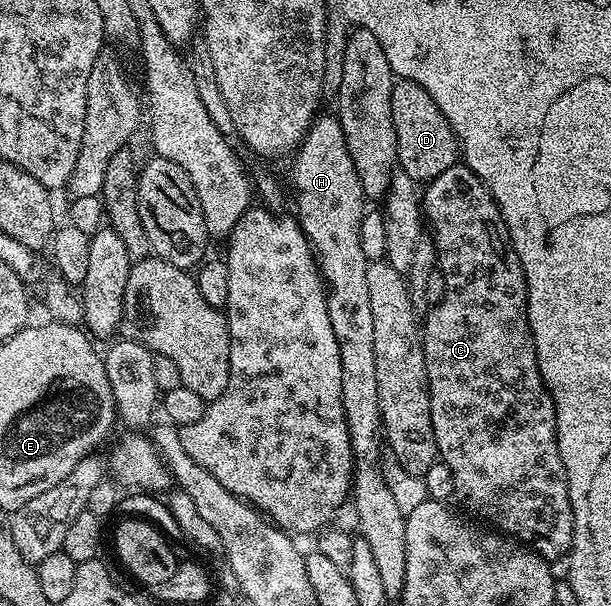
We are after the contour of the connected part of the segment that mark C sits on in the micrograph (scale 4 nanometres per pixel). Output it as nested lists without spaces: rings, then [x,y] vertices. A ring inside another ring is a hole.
[[[458,162],[450,166],[450,170],[443,171],[433,180],[427,181],[422,188],[422,215],[430,229],[430,235],[436,242],[436,263],[444,279],[444,297],[442,302],[431,305],[427,310],[428,317],[422,320],[422,339],[424,341],[424,357],[426,358],[426,374],[428,375],[428,389],[430,390],[430,422],[434,426],[434,438],[439,459],[446,466],[450,466],[450,474],[454,474],[456,487],[455,499],[460,500],[461,509],[469,508],[473,517],[487,522],[493,529],[503,535],[511,536],[513,540],[537,552],[543,560],[555,562],[563,561],[572,550],[572,503],[568,493],[568,479],[566,470],[562,466],[562,454],[558,450],[556,441],[556,411],[552,395],[544,385],[544,379],[538,366],[538,358],[532,341],[532,331],[528,325],[528,287],[520,260],[510,247],[506,235],[504,219],[499,206],[494,202],[490,190],[474,174],[474,170]]]

